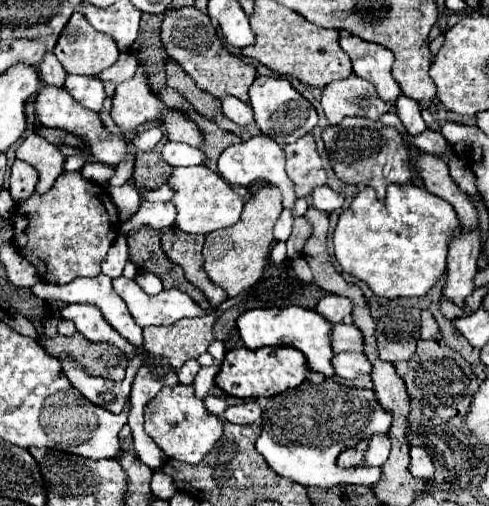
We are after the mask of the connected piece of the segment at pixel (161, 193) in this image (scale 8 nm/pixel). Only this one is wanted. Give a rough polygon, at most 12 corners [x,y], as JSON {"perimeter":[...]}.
{"perimeter":[[134,177],[128,183],[138,189],[144,201],[168,201],[172,189],[162,185],[158,189],[142,189]]}

